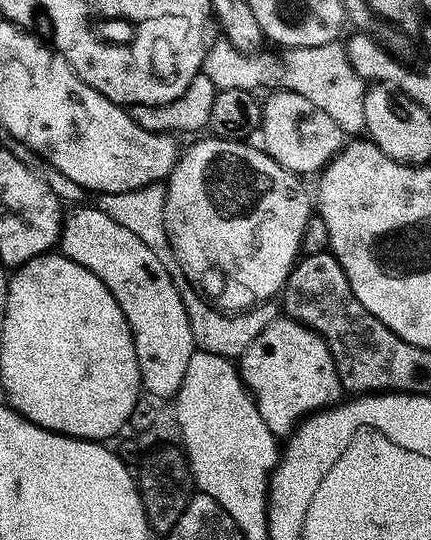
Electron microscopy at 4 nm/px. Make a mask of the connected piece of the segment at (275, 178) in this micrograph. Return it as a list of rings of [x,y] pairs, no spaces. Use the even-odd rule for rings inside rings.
[[[212,135],[194,141],[197,142],[190,149],[182,152],[167,181],[169,242],[190,285],[226,314],[241,315],[274,300],[276,293],[288,286],[289,276],[302,256],[301,244],[305,241],[309,220],[315,217],[315,205],[311,193],[301,186],[302,178],[279,167],[264,148],[252,149],[252,144],[224,141]]]

